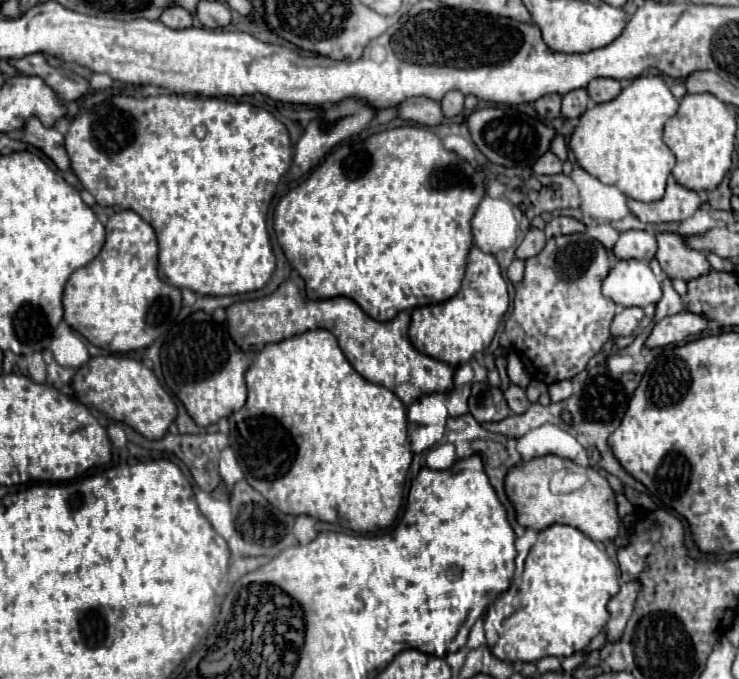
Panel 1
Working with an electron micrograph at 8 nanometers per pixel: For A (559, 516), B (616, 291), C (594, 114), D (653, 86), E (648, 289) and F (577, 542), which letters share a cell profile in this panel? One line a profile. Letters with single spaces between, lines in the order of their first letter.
A
B E
C D
F

